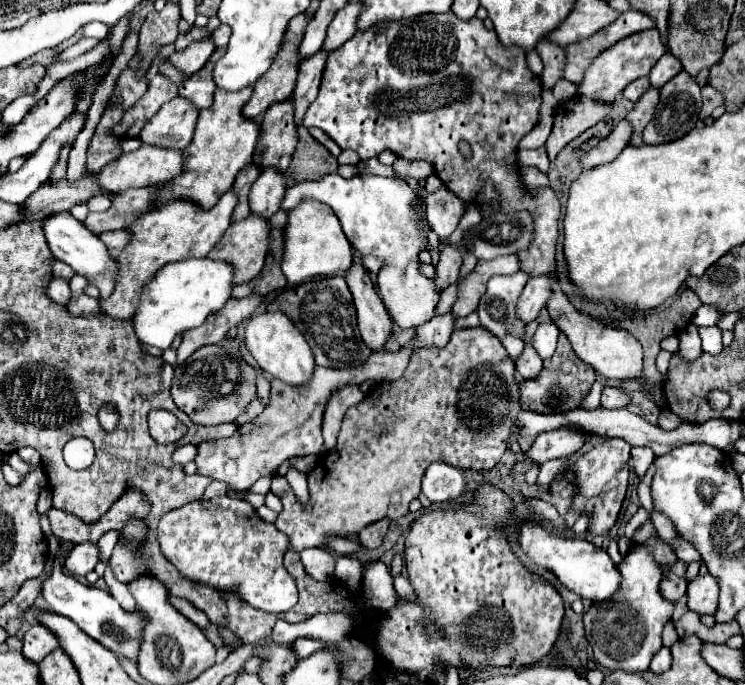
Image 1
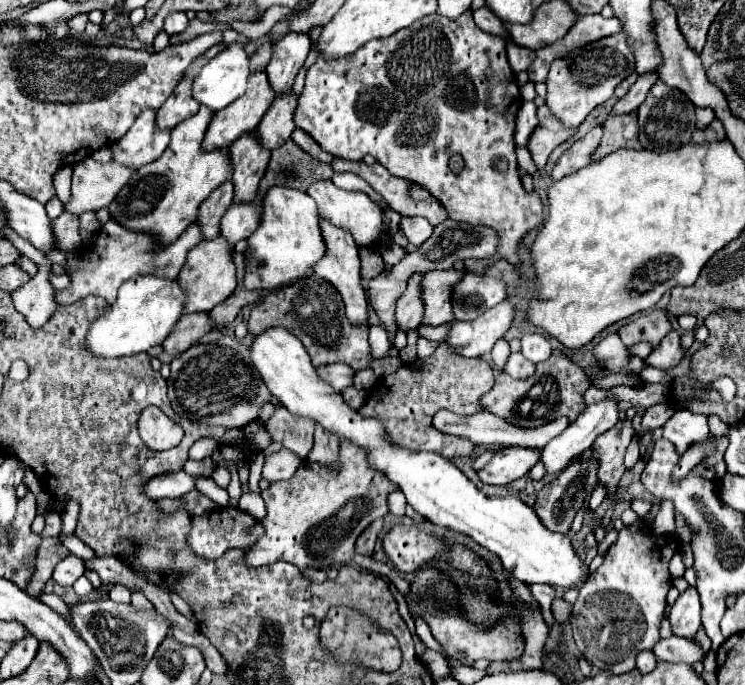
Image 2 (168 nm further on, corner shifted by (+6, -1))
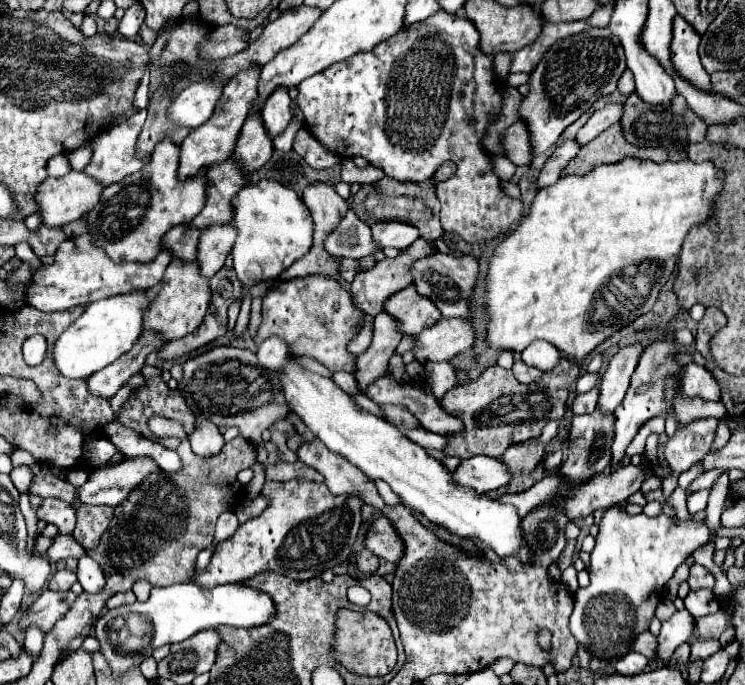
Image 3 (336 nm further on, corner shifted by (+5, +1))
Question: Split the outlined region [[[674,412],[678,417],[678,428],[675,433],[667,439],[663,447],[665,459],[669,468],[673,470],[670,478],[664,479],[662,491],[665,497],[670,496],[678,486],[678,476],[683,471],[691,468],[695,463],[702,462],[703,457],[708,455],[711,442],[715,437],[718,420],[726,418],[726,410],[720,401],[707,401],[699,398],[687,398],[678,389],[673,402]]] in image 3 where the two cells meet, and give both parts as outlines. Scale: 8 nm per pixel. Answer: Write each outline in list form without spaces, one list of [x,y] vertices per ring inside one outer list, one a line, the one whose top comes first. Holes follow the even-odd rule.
[[[678,389],[673,402],[674,412],[678,417],[678,426],[683,426],[687,422],[704,417],[715,419],[726,418],[726,410],[720,401],[707,401],[699,398],[687,398]]]
[[[715,418],[695,419],[678,427],[667,439],[663,453],[673,473],[670,478],[664,479],[662,491],[665,497],[670,496],[678,486],[679,474],[687,471],[695,463],[701,463],[703,457],[708,455],[717,426],[718,419]]]

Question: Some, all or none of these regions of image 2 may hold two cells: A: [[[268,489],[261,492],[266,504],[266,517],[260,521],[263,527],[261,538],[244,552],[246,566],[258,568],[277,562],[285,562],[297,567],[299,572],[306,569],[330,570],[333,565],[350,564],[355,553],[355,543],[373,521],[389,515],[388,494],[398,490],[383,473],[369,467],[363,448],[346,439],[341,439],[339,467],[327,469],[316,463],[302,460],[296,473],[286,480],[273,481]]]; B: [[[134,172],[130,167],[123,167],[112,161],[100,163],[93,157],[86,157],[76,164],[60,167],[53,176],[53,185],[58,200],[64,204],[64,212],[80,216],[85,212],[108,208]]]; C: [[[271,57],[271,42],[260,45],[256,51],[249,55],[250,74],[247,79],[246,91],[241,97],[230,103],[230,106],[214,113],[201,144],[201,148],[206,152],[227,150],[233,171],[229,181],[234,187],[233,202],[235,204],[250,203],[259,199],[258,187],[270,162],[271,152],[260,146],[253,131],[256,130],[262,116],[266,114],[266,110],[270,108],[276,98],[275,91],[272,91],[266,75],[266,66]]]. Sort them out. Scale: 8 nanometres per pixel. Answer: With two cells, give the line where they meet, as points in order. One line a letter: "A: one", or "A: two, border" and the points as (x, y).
A: one
B: two, border (73, 165), (70, 177), (69, 199), (63, 203)
C: two, border (253, 132), (242, 134), (227, 149)

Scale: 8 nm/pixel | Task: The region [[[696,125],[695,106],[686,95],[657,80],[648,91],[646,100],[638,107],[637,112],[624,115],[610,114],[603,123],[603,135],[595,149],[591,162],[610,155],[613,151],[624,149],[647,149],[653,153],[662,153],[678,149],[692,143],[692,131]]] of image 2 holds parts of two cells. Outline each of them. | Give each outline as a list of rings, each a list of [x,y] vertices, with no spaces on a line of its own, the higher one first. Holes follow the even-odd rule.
[[[657,80],[648,91],[646,100],[643,100],[638,107],[637,123],[639,140],[643,149],[653,151],[653,153],[678,149],[693,142],[692,131],[696,125],[695,106],[682,91]]]
[[[637,112],[624,115],[610,114],[603,123],[603,135],[595,149],[591,162],[610,155],[613,151],[624,149],[641,150]]]

